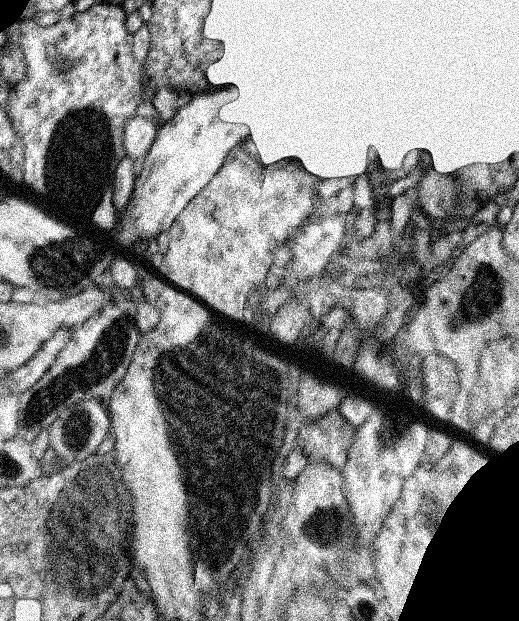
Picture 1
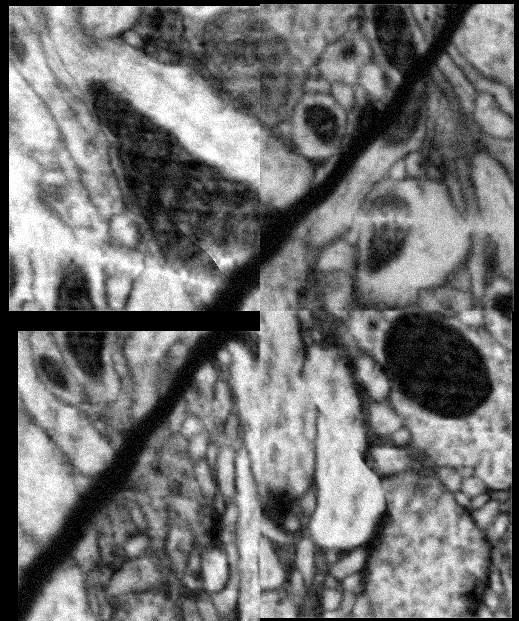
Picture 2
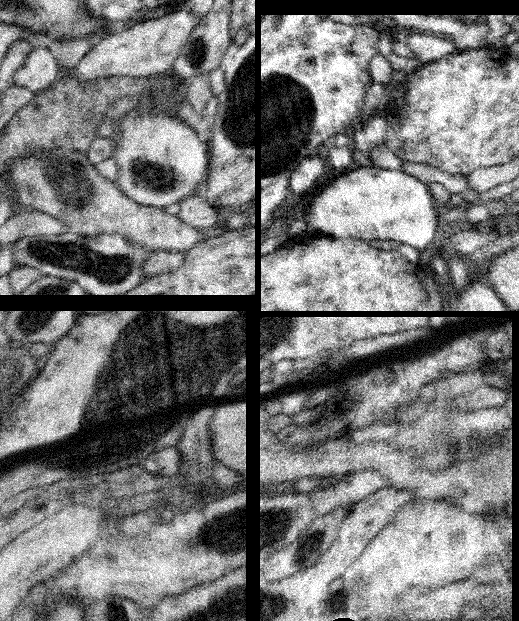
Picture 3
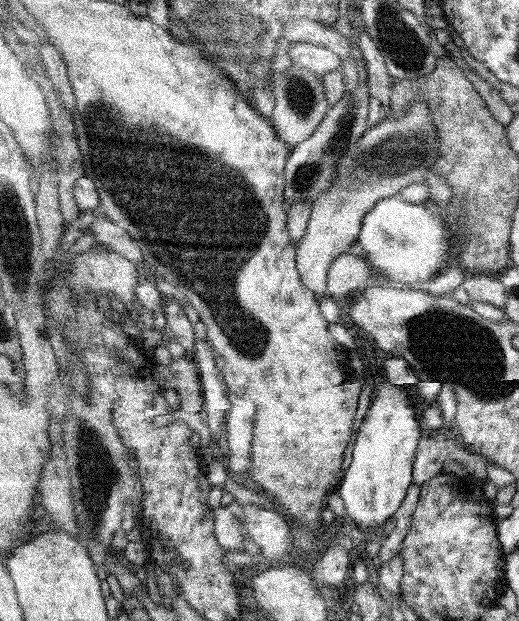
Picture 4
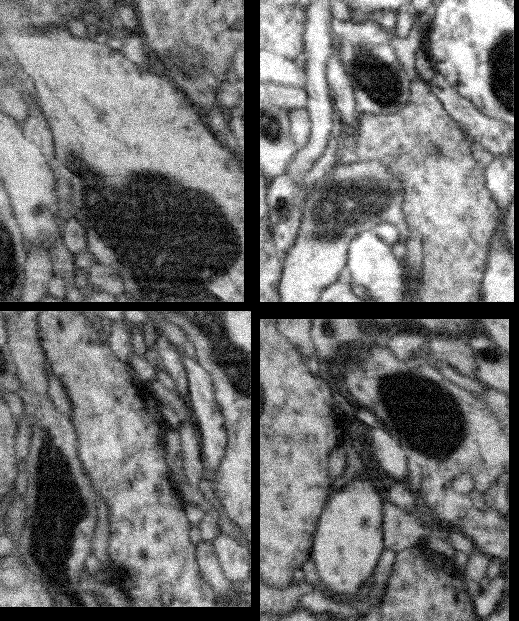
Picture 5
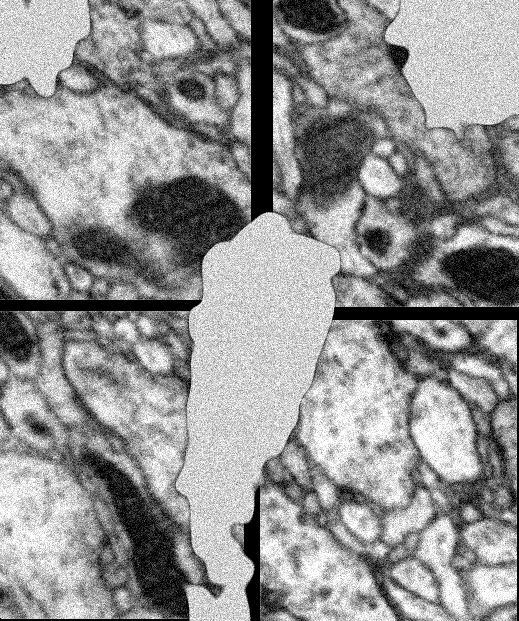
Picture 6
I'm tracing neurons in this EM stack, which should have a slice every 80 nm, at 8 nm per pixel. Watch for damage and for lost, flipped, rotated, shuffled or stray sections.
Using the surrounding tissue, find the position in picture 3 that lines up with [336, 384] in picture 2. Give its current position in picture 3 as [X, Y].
[324, 202]

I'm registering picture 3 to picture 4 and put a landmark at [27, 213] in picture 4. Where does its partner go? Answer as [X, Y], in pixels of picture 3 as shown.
[194, 525]

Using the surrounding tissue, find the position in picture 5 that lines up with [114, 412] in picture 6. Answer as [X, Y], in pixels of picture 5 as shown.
[65, 370]

